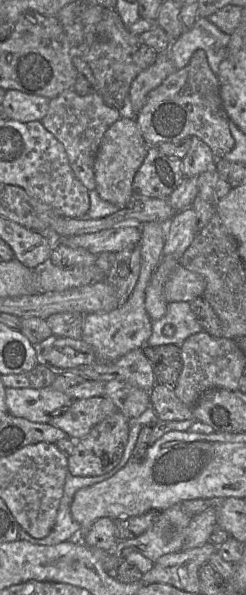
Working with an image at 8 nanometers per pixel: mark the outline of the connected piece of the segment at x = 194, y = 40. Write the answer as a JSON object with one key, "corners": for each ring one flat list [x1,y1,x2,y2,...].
{"corners":[[198,18,194,26,185,29,180,37,172,42,169,56,176,70,188,65,197,50,204,50,211,70,218,75,220,63,227,57,230,35,222,32,208,18]]}

